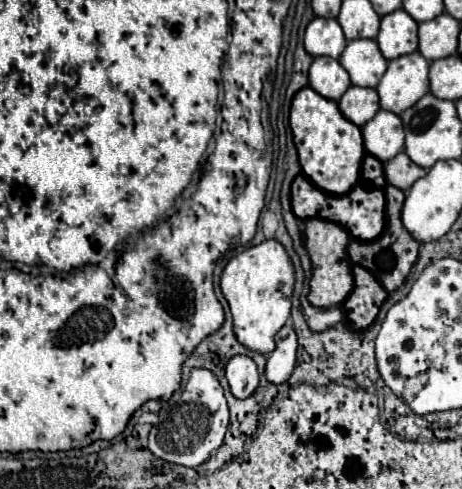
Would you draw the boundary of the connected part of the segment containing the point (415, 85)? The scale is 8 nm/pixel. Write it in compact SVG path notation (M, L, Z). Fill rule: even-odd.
M417 51L389 61L385 75L375 87L379 107L395 115L401 115L405 109L413 107L423 95L429 93L427 71L429 61L425 61Z

